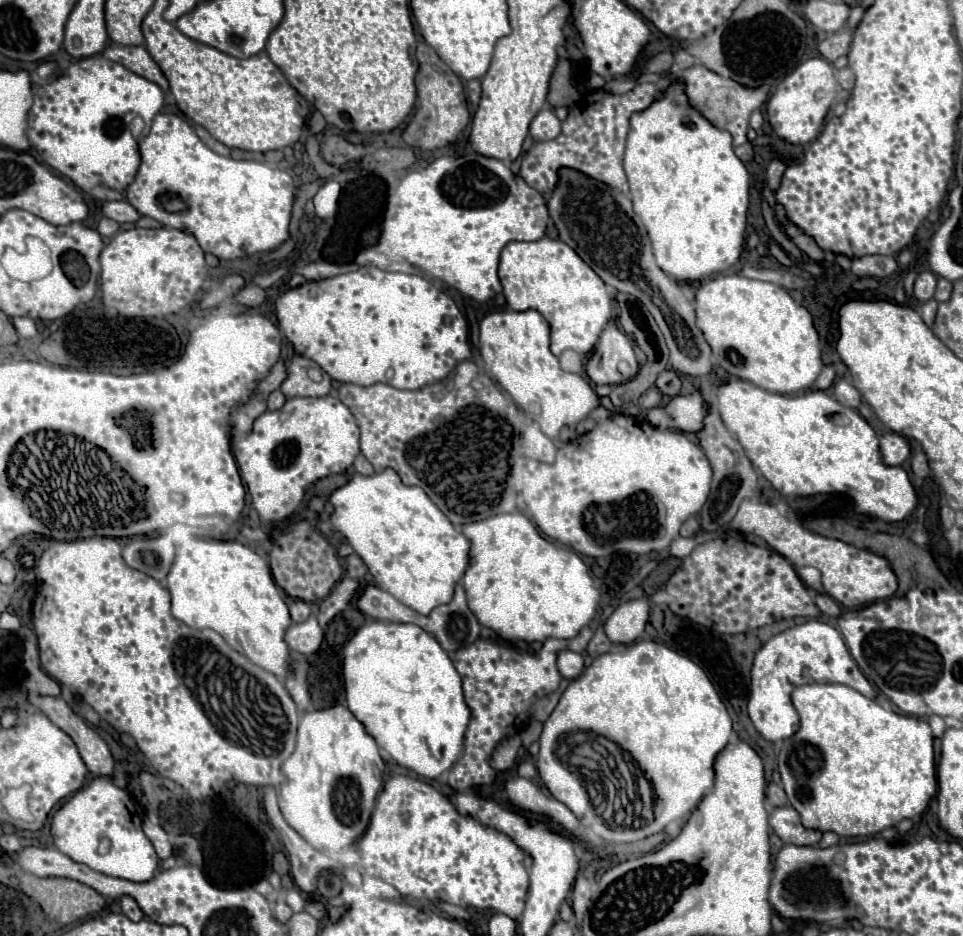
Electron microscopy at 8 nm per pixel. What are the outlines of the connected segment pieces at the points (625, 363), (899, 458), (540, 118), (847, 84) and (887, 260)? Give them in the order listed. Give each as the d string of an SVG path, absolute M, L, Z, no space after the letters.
M611 320L587 360L587 376L593 384L623 384L635 378L639 364L627 336Z
M887 432L879 438L879 452L881 452L883 464L901 466L909 456L909 444L903 436L895 432Z
M541 110L529 124L529 134L533 140L543 142L543 140L553 140L561 134L561 122L553 114L553 110Z
M841 68L841 70L837 70L837 80L839 80L839 84L841 84L845 90L853 90L855 76L853 76L851 68Z
M866 255L863 258L853 258L851 266L853 274L857 276L891 276L897 272L897 260L893 257L881 257L876 255Z

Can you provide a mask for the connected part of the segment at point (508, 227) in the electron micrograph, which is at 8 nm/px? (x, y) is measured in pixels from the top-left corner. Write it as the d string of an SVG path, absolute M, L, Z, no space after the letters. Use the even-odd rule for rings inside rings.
M467 150L461 156L441 156L423 170L409 172L397 190L389 196L385 216L381 222L381 238L393 252L403 256L411 266L423 274L443 280L461 294L487 302L501 292L497 278L497 262L505 244L513 240L539 240L545 236L549 212L541 192L531 188L519 174L513 174L507 164L497 158Z

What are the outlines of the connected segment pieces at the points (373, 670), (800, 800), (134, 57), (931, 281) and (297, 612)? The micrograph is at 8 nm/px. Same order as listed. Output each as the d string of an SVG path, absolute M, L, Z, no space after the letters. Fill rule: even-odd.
M365 622L343 646L343 682L347 708L397 764L417 772L423 778L437 778L455 764L471 712L463 700L459 672L447 652L423 628L409 622Z
M811 682L807 686L799 686L793 690L793 706L801 718L801 726L799 730L785 740L781 752L779 752L779 774L781 774L781 780L783 780L783 790L789 798L789 804L799 812L801 816L801 824L805 828L813 828L813 830L821 830L821 832L835 832L839 836L869 836L869 834L879 834L881 830L885 828L891 828L891 826L897 826L901 820L905 818L913 818L917 814L921 814L929 800L935 796L937 792L937 778L935 778L935 750L933 750L933 734L931 734L931 728L927 722L923 720L917 720L913 716L903 716L903 714L897 714L889 708L883 708L879 706L877 702L865 698L861 692L857 692L855 688L851 686L845 686L845 684L837 684L837 682Z
M115 44L115 46L107 46L103 50L103 56L107 60L123 64L131 72L137 72L139 76L145 76L147 80L153 80L155 84L163 88L163 92L169 90L167 78L163 76L163 72L159 70L155 60L149 56L149 52L143 46L117 46Z
M923 270L923 272L919 272L917 278L915 278L913 296L915 296L919 302L927 302L927 300L933 298L935 286L937 286L937 276L935 276L931 270Z
M293 600L289 604L289 614L291 614L293 622L303 622L303 620L307 620L311 616L311 606L307 602L303 602L303 600Z

